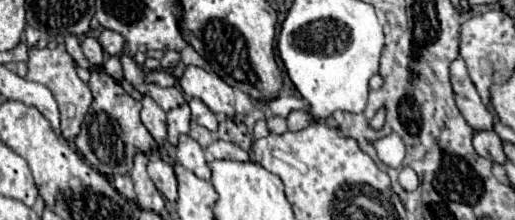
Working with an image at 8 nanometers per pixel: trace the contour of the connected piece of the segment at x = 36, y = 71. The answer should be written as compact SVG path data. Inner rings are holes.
M57 44L55 48L31 48L29 50L29 60L27 60L27 80L31 82L39 82L39 84L45 84L57 104L59 104L59 114L61 114L61 136L63 140L73 140L77 134L79 134L79 128L81 128L81 122L83 122L83 116L85 112L89 110L93 98L91 98L91 92L87 88L85 82L79 80L77 72L75 72L75 64L73 64L73 58L67 54L65 50L65 44Z

